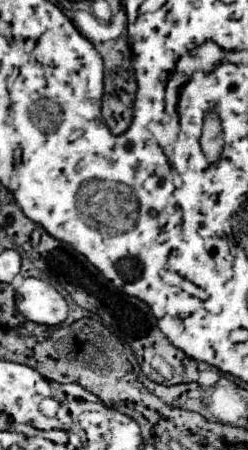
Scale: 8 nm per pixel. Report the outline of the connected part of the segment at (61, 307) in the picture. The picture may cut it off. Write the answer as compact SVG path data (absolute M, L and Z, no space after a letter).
M27 277L21 285L21 297L16 308L25 319L43 325L59 325L67 319L67 301L45 281Z

